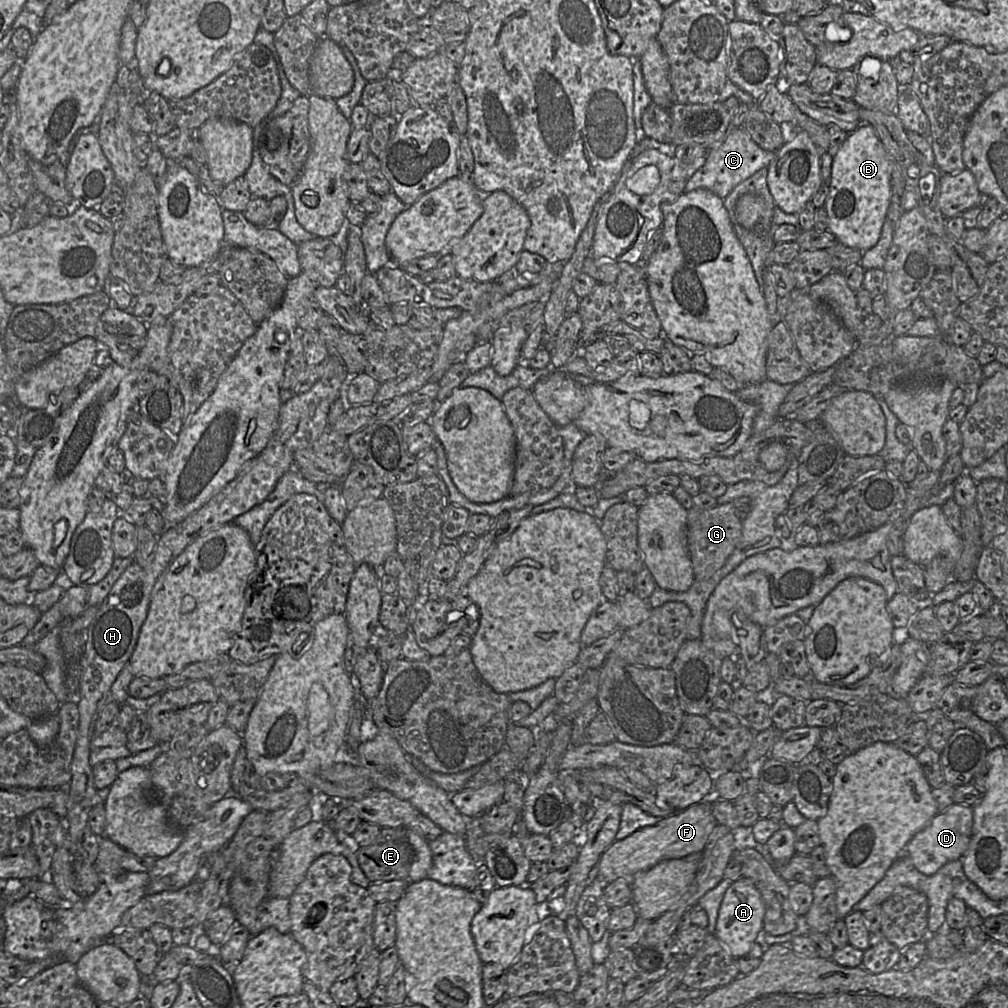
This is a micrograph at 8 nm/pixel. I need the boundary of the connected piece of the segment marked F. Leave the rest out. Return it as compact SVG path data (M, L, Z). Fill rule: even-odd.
M700 802L676 811L653 826L641 828L622 840L615 840L599 860L598 876L608 884L618 878L632 883L636 873L649 870L662 861L702 852L717 824L710 802Z

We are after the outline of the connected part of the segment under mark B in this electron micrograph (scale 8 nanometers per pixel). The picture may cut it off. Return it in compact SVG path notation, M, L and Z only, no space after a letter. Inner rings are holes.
M870 123L849 133L833 157L829 193L824 205L828 231L838 242L862 252L875 246L881 236L891 203L890 155Z

